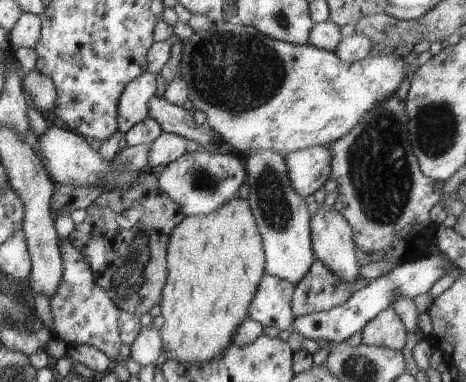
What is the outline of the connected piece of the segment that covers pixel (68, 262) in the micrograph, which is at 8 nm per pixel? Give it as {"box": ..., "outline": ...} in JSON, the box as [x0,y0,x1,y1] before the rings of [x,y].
{"box":[50,239,122,362],"outline":[[[65,239],[60,242],[62,254],[62,279],[57,292],[50,300],[54,316],[55,334],[53,338],[65,340],[67,345],[87,345],[98,348],[111,361],[119,362],[122,340],[119,332],[120,308],[96,282],[93,271],[84,256]]]}

